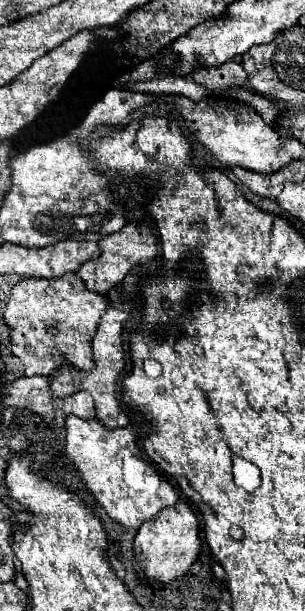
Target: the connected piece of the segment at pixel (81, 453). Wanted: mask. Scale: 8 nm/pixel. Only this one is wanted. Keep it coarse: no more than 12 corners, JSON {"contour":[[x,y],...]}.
{"contour":[[66,417],[66,455],[106,513],[140,529],[178,501],[132,427]]}

